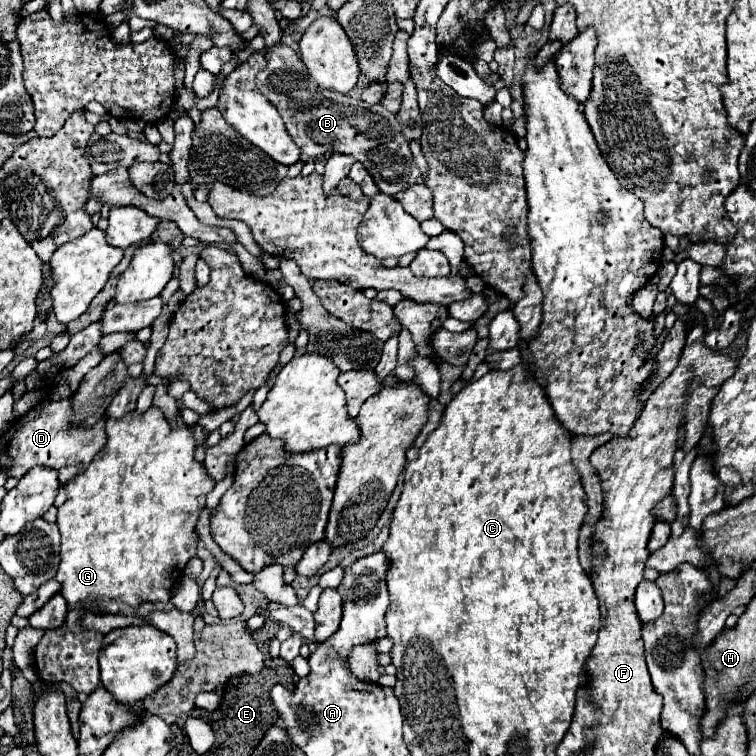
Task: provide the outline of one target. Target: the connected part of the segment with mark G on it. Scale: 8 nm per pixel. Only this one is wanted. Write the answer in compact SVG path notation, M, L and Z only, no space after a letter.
M149 408L143 414L129 414L121 420L107 420L107 444L101 450L101 454L97 454L93 458L93 462L87 466L85 472L81 472L77 476L77 480L65 484L67 490L67 500L63 506L59 506L59 514L57 514L57 526L61 532L61 562L55 574L55 580L61 582L61 594L65 596L69 608L85 608L85 610L99 610L105 614L123 614L123 616L135 616L137 608L141 608L141 600L149 600L149 604L165 604L171 600L171 592L173 586L177 584L177 580L183 576L183 568L185 564L195 556L197 550L197 534L195 534L195 522L199 518L199 508L205 506L205 498L207 494L213 490L215 482L213 478L205 472L205 466L195 462L193 458L195 452L195 440L191 438L191 430L181 424L177 428L171 428L171 424L165 420L163 412L157 408Z

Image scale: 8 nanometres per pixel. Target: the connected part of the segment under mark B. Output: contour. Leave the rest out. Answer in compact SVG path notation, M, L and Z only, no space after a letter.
M277 44L277 48L265 46L263 52L267 66L255 76L257 88L279 110L289 136L307 158L345 152L359 160L373 176L377 188L389 196L423 182L395 114L381 104L365 104L363 100L319 88L309 78L299 54L285 44Z

